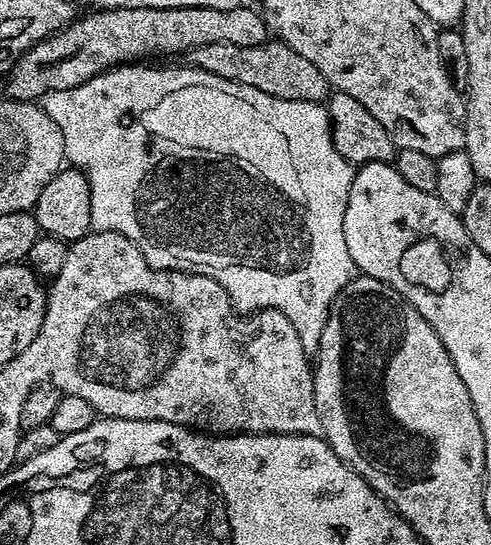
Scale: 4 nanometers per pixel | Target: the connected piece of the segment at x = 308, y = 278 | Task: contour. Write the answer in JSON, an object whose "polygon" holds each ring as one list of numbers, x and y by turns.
{"polygon":[[120,66,81,82,69,90,53,90,45,94,41,107,61,130,65,138,65,160,68,165,82,168,87,173,91,187,91,226,97,232,120,232,134,240,141,250,145,262,151,268,166,268,168,272,190,272,196,276,213,278,229,294,236,312,250,314,272,308,293,322,297,338,308,354,319,351,321,332,325,330,327,314,331,304,339,297,341,290,354,280,357,269,345,246,345,206,349,202,349,190,353,186,356,165,350,164,335,149,335,140,331,136,331,119,327,116,322,103,301,102,273,98,253,90,253,86,238,84,235,80,217,78,200,68,143,68,147,66]]}

